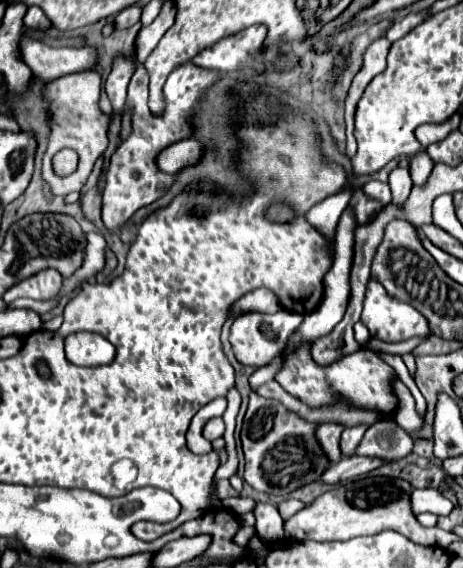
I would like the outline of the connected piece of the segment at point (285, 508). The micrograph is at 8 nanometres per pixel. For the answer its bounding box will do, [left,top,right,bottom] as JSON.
[278,500,306,520]

